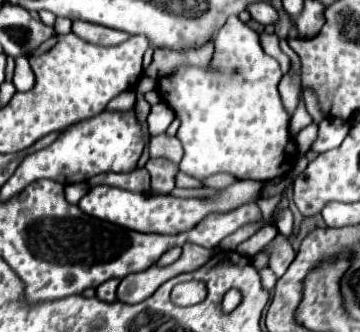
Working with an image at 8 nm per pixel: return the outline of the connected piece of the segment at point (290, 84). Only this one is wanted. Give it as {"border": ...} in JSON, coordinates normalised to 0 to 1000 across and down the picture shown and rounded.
{"border":[[[778,114],[778,142],[806,172],[811,187],[806,217],[789,223],[783,241],[778,241],[783,307],[789,307],[794,331],[811,343],[822,331],[822,319],[828,319],[828,295],[833,295],[833,271],[839,271],[839,253],[833,253],[833,175],[806,145],[797,117]]]}

